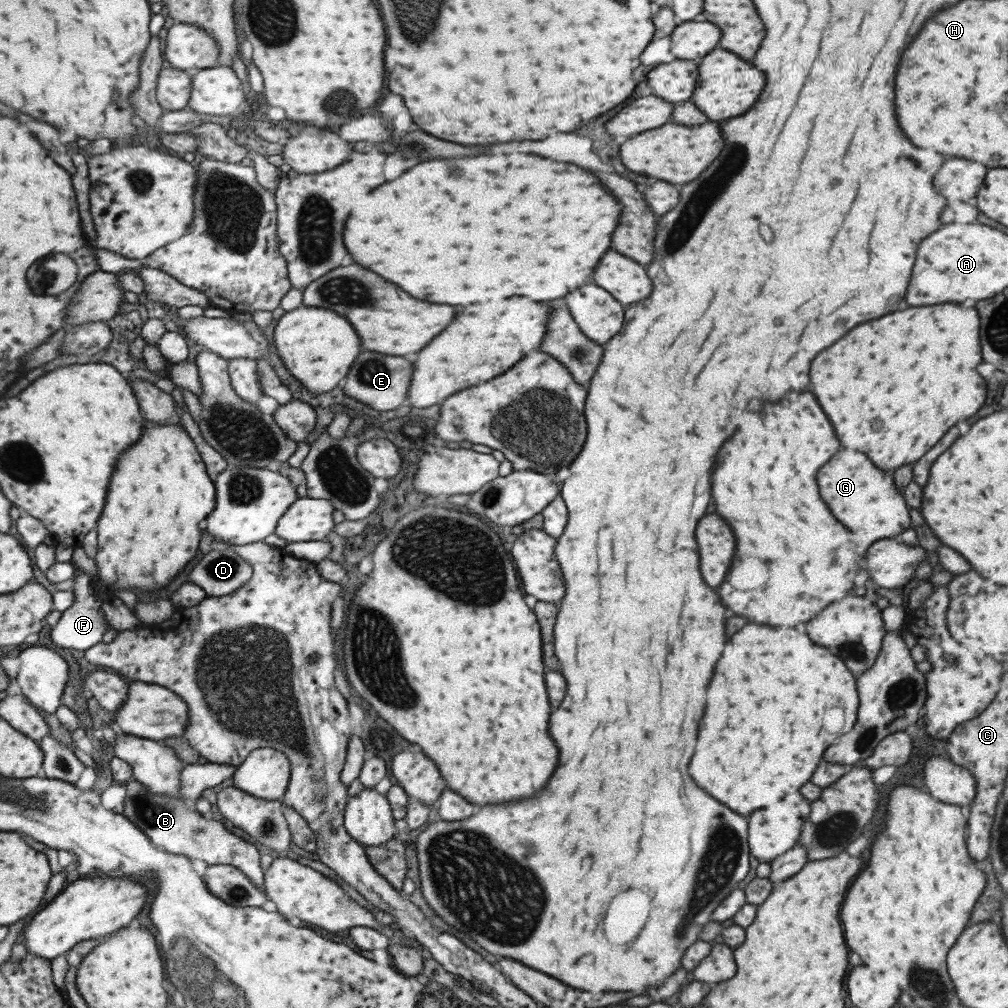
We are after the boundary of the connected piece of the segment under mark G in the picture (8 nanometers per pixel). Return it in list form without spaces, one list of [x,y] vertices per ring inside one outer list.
[[[835,452],[825,466],[817,470],[817,488],[821,500],[829,504],[829,512],[833,512],[833,516],[841,520],[845,528],[851,528],[849,534],[859,542],[861,548],[867,548],[877,539],[894,538],[895,534],[909,528],[907,506],[895,490],[891,476],[877,470],[861,452]]]

